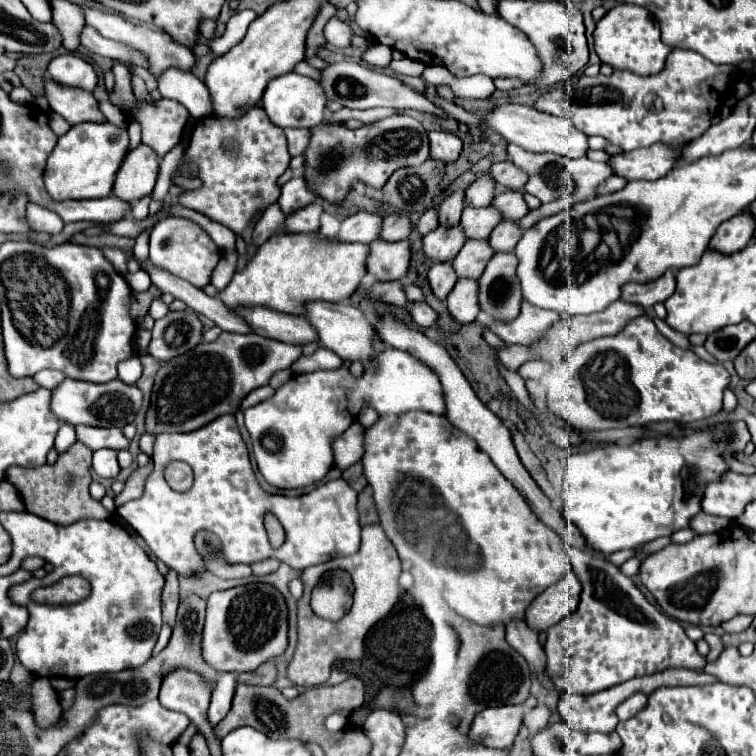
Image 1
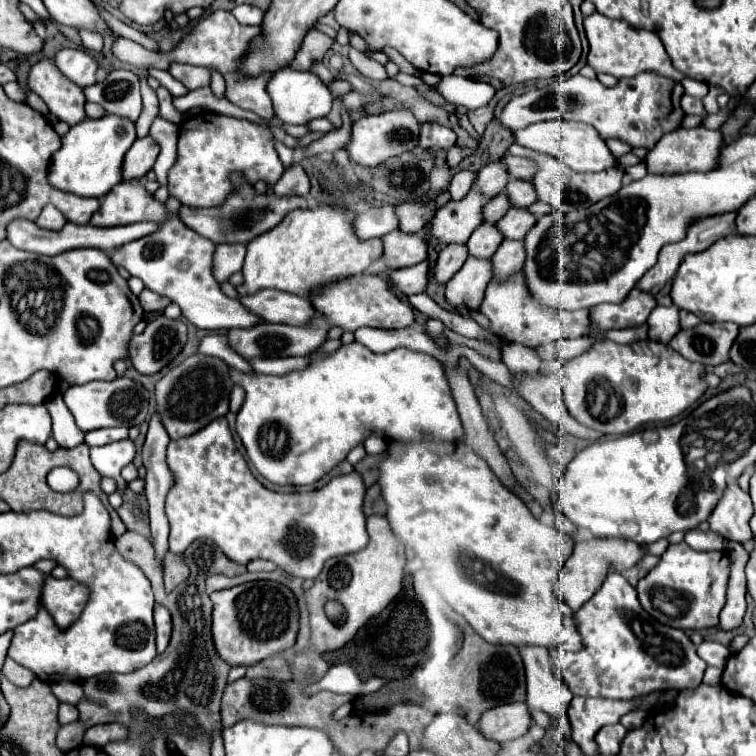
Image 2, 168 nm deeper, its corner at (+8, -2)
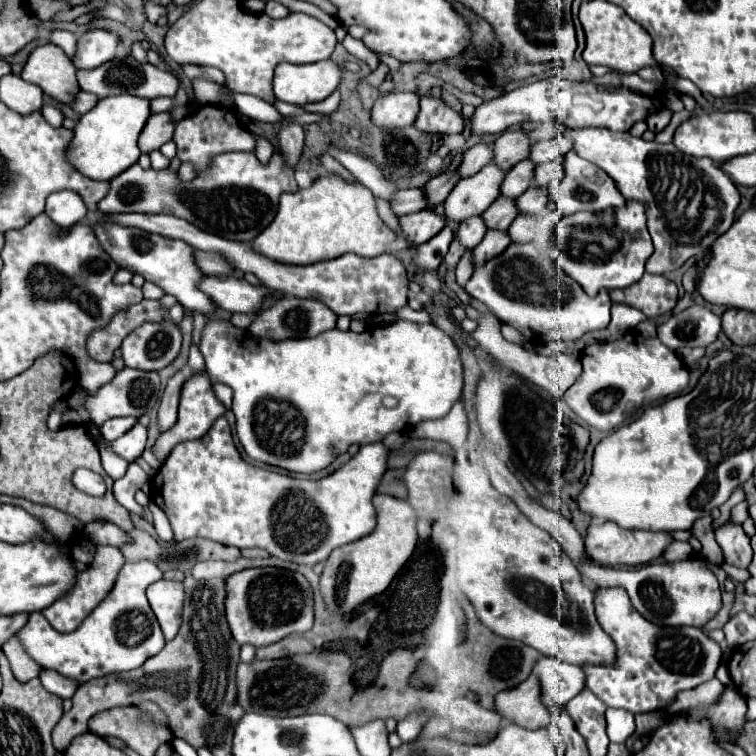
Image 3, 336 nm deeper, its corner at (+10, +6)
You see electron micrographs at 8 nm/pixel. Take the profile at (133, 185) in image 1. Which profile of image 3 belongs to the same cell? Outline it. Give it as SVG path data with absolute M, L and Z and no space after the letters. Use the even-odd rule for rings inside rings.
M170 112L152 114L148 124L144 126L144 132L140 134L140 150L144 154L150 154L152 150L158 150L162 144L170 142L174 136L174 120Z

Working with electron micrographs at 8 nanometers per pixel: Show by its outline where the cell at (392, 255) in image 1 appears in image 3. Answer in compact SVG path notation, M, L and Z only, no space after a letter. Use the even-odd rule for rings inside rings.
M426 208L414 214L400 216L400 226L408 240L412 240L414 244L424 244L446 226L446 218L436 214L432 208Z

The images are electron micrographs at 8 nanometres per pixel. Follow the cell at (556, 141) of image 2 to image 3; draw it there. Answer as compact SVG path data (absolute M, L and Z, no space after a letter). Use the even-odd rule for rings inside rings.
M568 128L564 134L572 136L574 152L580 158L596 164L616 182L616 188L626 200L646 204L646 224L654 242L654 254L646 262L646 272L666 274L678 270L684 262L710 248L712 242L732 226L734 212L740 204L740 192L714 160L688 156L672 142L648 142L630 132Z

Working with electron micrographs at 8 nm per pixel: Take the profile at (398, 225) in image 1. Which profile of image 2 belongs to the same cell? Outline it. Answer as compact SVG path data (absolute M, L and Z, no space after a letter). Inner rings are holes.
M434 202L426 204L400 204L396 206L396 216L398 216L398 230L406 234L420 232L424 224L428 224L434 216Z

